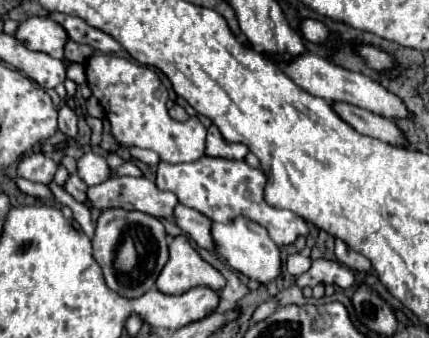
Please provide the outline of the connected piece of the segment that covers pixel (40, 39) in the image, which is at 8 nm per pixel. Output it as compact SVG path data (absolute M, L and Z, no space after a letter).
M30 17L20 23L16 37L32 51L48 53L54 59L64 59L64 45L68 41L66 29L50 17Z

